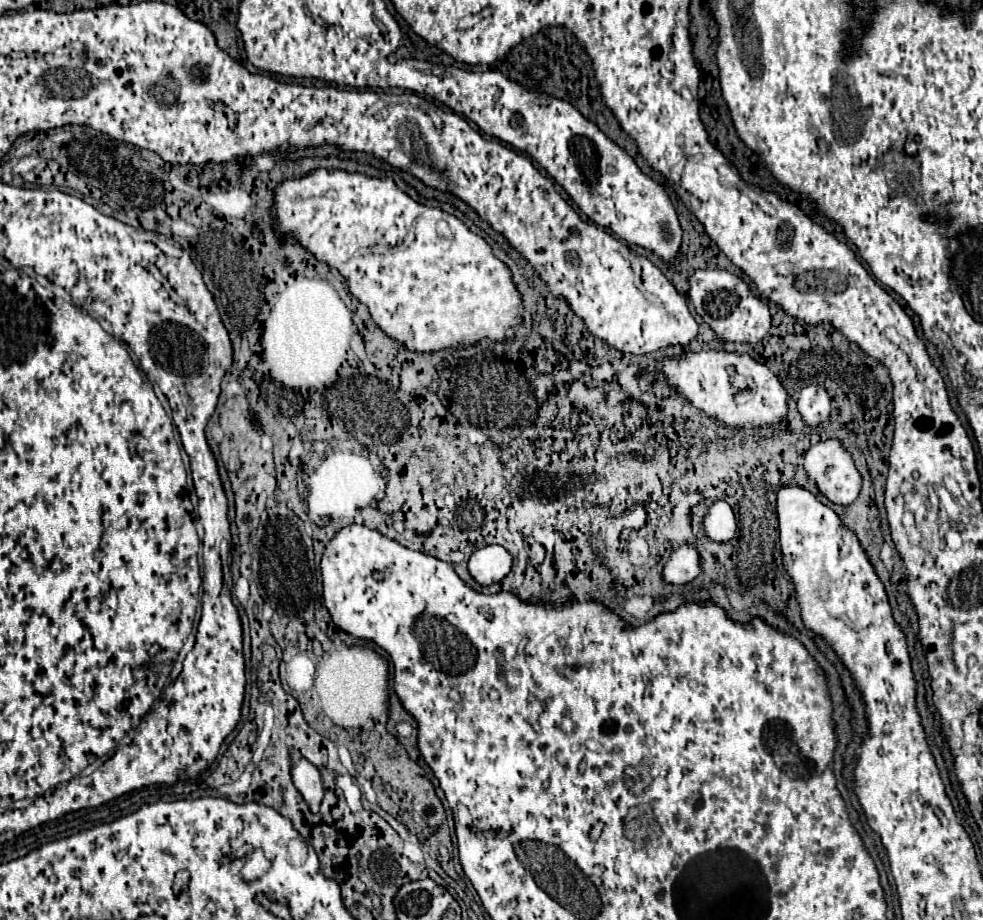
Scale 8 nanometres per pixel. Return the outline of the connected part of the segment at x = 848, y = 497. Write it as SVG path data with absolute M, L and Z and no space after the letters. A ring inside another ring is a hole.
M827 439L827 441L819 441L817 445L811 445L809 451L805 453L805 469L815 479L819 491L831 503L849 505L857 499L857 495L861 491L861 483L863 483L861 473L857 471L849 451L845 451L845 445L841 443L841 439Z

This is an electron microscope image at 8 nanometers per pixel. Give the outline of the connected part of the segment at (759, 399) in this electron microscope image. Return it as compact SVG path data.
M699 351L689 353L687 361L665 361L665 379L677 387L697 409L723 421L727 427L765 427L785 419L787 391L779 379L757 359L737 351Z

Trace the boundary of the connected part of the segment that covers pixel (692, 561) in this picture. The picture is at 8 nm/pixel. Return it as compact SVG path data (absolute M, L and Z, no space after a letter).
M691 545L675 549L663 569L663 575L669 583L689 583L699 575L699 553Z

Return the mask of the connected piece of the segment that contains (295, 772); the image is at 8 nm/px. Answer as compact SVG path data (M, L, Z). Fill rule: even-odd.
M301 759L293 769L291 769L293 783L297 791L303 795L307 801L311 813L319 811L321 799L323 799L323 781L321 781L321 771L311 765L307 759Z

